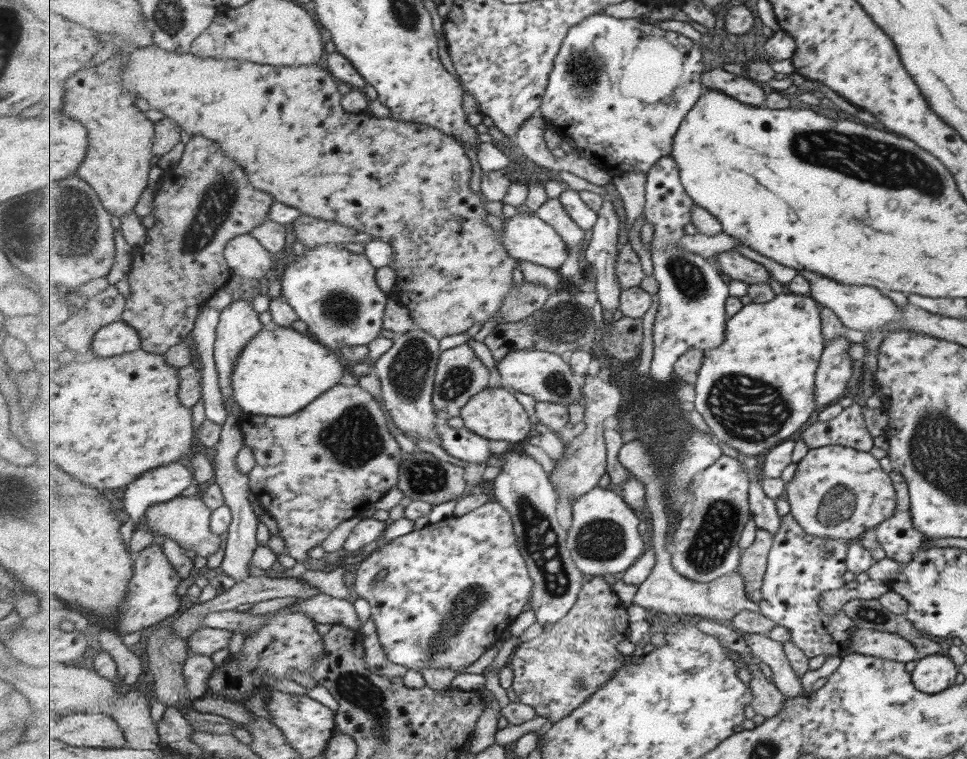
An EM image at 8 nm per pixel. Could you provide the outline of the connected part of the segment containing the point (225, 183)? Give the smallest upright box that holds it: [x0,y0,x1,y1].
[122,135,277,354]

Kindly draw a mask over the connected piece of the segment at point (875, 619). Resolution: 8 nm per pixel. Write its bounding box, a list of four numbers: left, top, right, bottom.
[842,598,940,656]

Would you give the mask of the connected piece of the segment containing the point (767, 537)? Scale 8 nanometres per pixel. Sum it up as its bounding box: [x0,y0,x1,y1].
[737,529,774,603]

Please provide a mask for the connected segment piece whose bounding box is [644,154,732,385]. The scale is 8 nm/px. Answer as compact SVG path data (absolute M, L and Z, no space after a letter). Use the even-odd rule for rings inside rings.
M671 154L659 161L647 175L647 222L654 228L653 276L659 282L659 307L652 326L654 359L650 376L653 384L668 384L674 380L675 362L689 350L711 350L725 340L727 312L725 302L731 296L730 285L723 280L721 268L701 254L687 252L681 240L687 236L686 226L691 223L692 206L697 205L687 194L680 169Z

